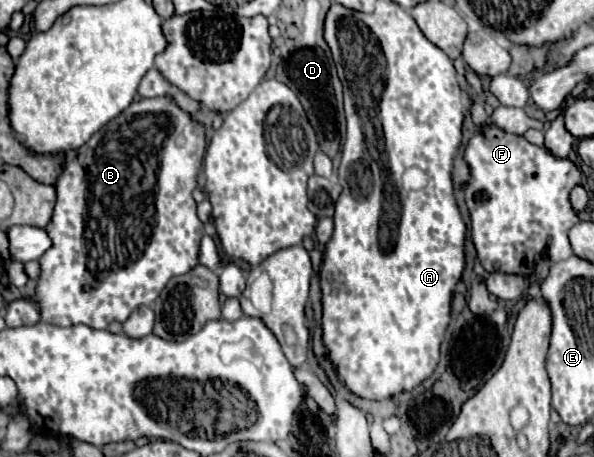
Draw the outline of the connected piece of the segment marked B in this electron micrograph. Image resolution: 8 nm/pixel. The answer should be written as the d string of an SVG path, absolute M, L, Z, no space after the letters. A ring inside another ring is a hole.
M163 97L133 101L77 151L77 157L65 165L55 181L57 205L47 225L53 247L39 259L43 273L37 283L37 305L45 323L85 323L95 329L107 329L111 321L123 323L135 307L151 305L171 277L183 275L197 265L203 223L197 217L191 191L197 187L205 147L203 127L193 125L185 111L175 107L169 97ZM141 179L155 179L155 187L151 187L153 181L141 185Z

